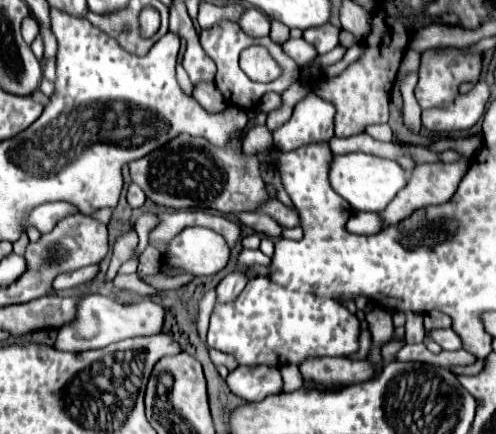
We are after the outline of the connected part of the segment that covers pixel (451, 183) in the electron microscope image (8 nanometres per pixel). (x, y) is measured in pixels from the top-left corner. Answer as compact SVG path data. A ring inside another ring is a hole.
M454 162L454 164L416 164L412 172L408 174L408 184L396 194L396 198L386 206L386 210L378 212L384 226L396 226L402 220L406 220L412 212L426 208L426 206L440 206L446 204L458 186L458 180L464 176L466 162Z

